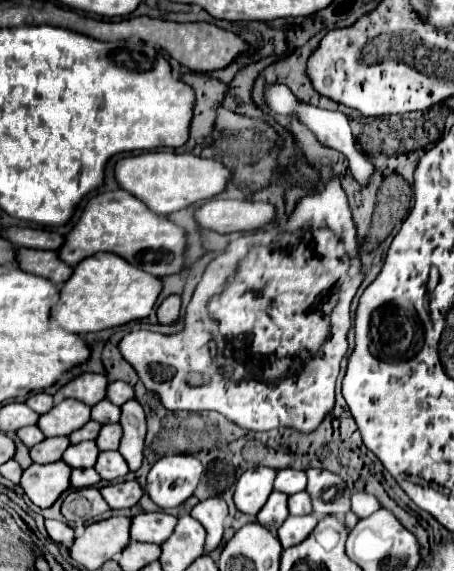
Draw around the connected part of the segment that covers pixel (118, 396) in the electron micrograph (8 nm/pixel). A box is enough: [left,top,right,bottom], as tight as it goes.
[107,382,135,406]

